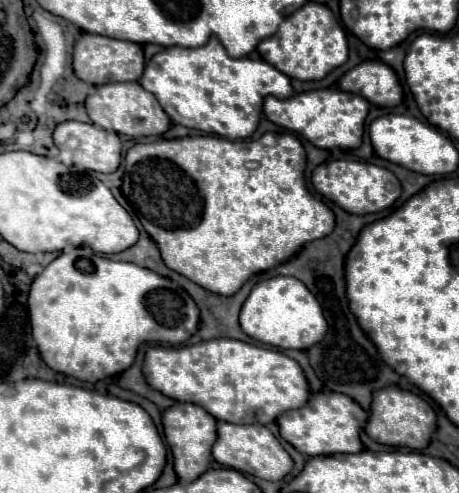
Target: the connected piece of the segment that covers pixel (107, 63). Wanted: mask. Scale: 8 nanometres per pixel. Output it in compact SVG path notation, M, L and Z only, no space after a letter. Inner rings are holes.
M83 33L73 49L73 69L79 79L93 85L103 85L113 81L139 81L145 69L145 57L143 57L141 45L137 43L111 39L105 35Z

